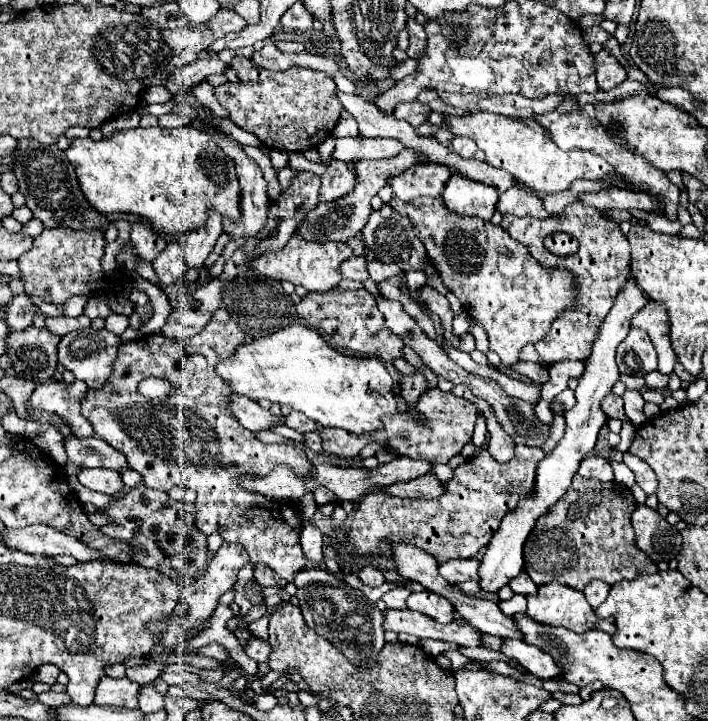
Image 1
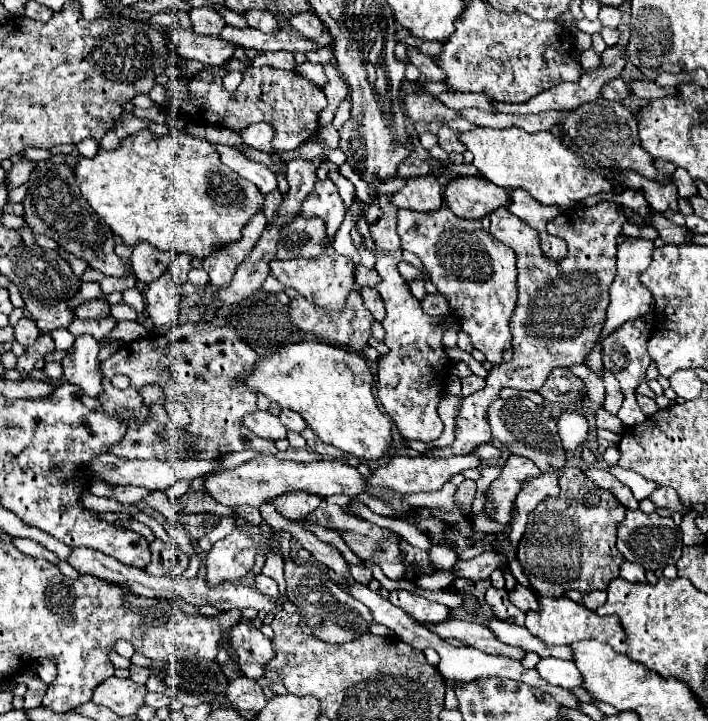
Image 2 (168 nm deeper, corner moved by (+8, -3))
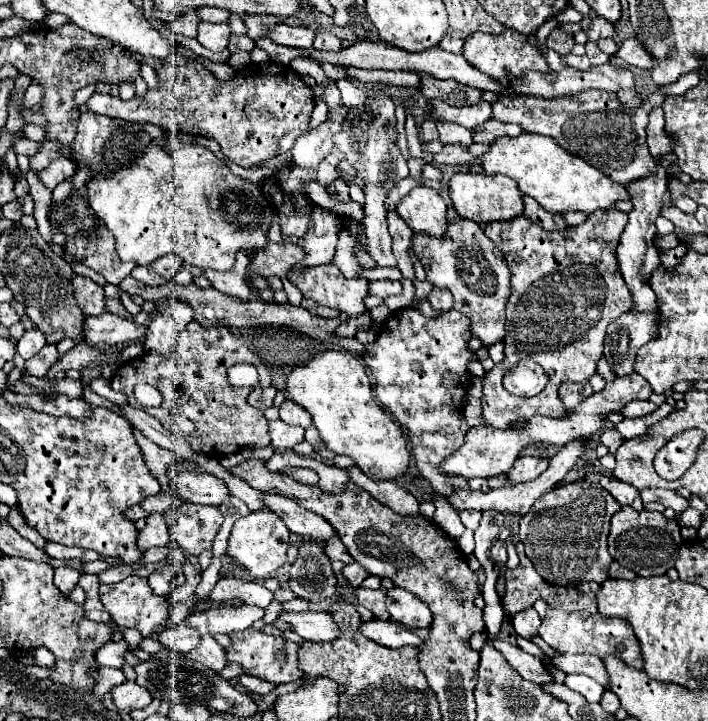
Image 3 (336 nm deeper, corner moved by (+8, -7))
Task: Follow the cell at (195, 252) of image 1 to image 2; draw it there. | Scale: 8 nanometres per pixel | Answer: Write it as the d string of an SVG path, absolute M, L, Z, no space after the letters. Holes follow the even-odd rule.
M177 254L175 256L175 260L171 262L171 266L169 266L169 272L171 272L171 276L173 276L173 282L175 282L175 286L177 291L181 296L183 296L182 286L187 282L187 274L189 274L189 270L191 270L191 256L187 256L187 254Z

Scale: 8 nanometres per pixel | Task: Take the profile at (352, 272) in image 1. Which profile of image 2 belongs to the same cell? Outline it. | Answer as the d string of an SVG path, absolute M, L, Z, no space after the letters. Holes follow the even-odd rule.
M355 266L355 280L357 284L363 288L363 286L369 286L369 288L375 288L379 284L379 276L377 276L377 270L367 270L365 266Z

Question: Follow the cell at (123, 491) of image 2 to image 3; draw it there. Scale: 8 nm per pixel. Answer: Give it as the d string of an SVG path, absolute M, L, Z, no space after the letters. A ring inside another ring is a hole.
M155 494L155 496L147 496L141 504L139 504L145 512L165 512L171 506L171 496L167 494Z

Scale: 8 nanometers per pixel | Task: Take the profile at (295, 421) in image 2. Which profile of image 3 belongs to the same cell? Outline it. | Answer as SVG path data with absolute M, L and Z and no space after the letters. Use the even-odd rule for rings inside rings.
M285 400L285 402L283 402L283 406L279 408L279 414L281 414L281 420L283 420L285 424L301 426L301 428L305 428L305 430L311 426L309 414L307 414L301 406L293 404L291 400Z

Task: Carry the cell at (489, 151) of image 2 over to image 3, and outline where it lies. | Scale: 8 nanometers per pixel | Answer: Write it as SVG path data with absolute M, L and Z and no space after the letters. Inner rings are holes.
M519 134L519 136L499 136L495 138L489 148L481 156L481 166L485 174L503 174L517 182L519 190L527 196L533 196L547 212L565 214L569 210L607 210L617 200L627 200L627 188L615 184L599 172L597 168L589 166L583 158L573 156L553 138L541 134Z

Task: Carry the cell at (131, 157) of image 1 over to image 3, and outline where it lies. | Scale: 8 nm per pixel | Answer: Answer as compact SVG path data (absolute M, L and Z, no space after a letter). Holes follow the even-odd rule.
M171 140L165 148L149 144L141 156L115 172L95 174L87 182L87 202L95 216L101 218L107 230L115 236L119 258L137 264L149 264L159 256L173 252L183 262L203 270L229 270L241 248L265 248L271 224L271 204L259 186L235 176L211 150L179 140Z

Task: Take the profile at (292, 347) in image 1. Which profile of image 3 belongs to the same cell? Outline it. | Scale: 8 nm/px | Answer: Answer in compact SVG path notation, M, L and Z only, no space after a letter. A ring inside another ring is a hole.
M327 350L313 356L307 366L297 366L287 376L287 394L305 408L325 446L345 454L373 480L391 480L407 470L409 450L399 426L373 400L371 382L357 356L345 350Z

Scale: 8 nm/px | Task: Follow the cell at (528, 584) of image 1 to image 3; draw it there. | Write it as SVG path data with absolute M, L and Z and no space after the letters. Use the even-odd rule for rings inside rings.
M525 608L523 612L517 612L511 620L515 632L523 638L531 638L537 634L537 628L541 626L541 618L535 612L535 608Z

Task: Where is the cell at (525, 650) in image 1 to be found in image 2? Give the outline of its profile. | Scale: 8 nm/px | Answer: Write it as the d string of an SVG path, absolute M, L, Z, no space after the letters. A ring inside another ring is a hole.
M541 658L537 664L537 672L541 674L543 680L555 686L563 688L581 688L583 686L583 676L577 670L577 666L569 660L559 660L559 658Z

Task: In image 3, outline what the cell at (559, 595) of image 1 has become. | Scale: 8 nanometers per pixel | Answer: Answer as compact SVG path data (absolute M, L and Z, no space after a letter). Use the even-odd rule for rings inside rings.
M549 608L545 620L539 626L539 636L561 654L593 654L593 656L617 656L627 666L641 670L641 648L637 644L637 638L631 630L631 624L621 618L603 618L601 614L589 614L589 612L565 612L561 608Z

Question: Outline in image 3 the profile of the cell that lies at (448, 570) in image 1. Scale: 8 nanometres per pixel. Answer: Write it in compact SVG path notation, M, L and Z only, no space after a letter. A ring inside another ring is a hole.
M499 540L491 546L491 560L495 564L505 564L507 562L507 550L505 550L505 544L501 544Z

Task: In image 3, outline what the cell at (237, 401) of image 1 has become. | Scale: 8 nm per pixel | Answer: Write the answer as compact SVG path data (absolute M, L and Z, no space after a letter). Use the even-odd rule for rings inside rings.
M275 420L275 422L269 422L269 436L271 436L271 444L275 448L293 448L295 444L299 444L303 440L303 428L297 428L297 426L289 426L285 424L283 420Z

